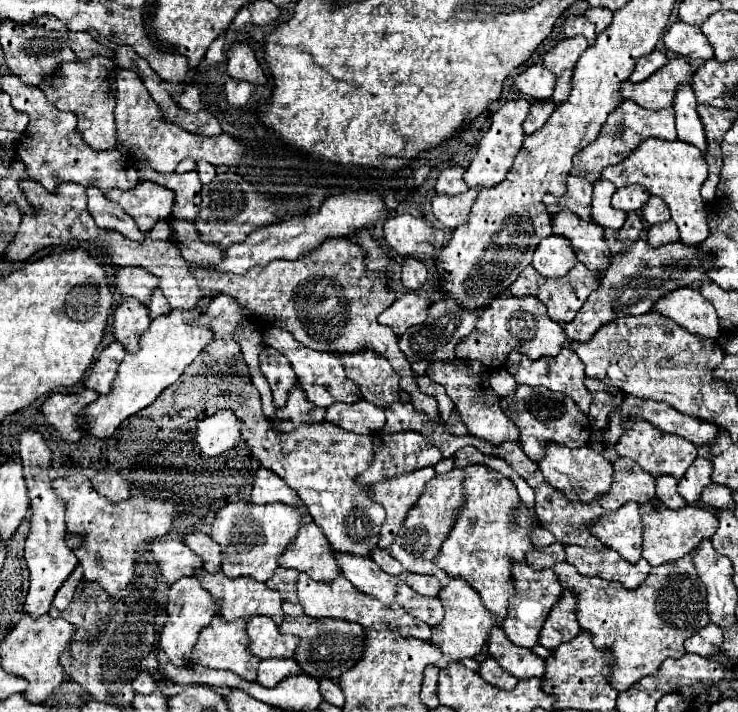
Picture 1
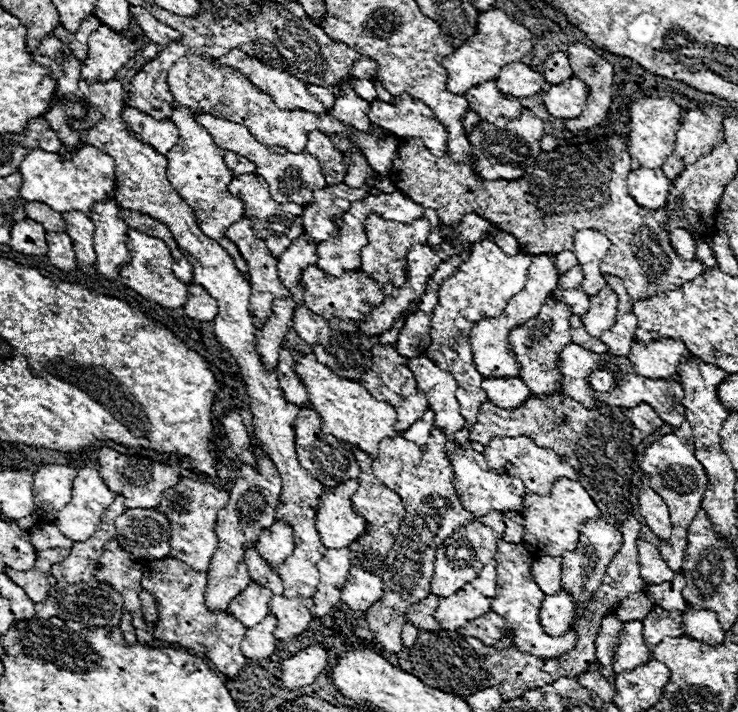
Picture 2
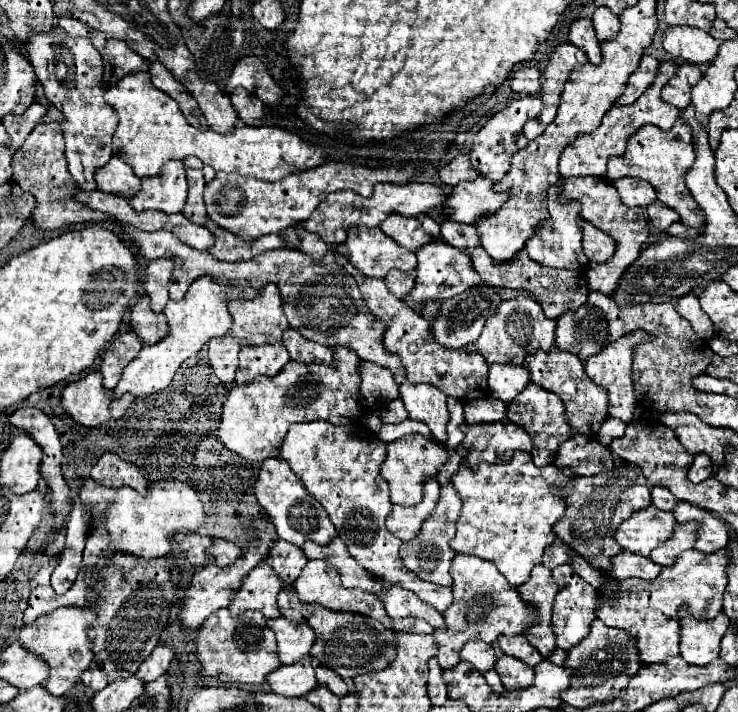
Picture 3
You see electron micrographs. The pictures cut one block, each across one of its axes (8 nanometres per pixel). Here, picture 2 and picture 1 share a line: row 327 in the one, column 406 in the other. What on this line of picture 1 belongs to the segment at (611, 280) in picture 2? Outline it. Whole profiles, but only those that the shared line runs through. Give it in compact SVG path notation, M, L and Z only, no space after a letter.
M302 572L296 586L298 586L298 600L304 608L304 614L312 618L324 618L324 616L344 618L350 622L358 622L368 630L396 630L402 636L414 636L422 640L428 640L432 636L432 628L428 624L424 624L422 620L416 620L414 616L408 616L408 612L404 612L402 608L386 608L378 600L364 596L344 576L330 582L316 582L310 576L304 576Z

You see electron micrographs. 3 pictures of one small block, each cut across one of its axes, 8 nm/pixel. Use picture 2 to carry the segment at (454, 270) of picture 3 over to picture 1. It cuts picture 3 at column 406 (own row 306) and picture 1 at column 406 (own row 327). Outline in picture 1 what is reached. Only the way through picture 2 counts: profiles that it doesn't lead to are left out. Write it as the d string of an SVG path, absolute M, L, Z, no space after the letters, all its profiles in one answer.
M402 294L392 302L390 308L386 308L378 320L386 326L390 326L396 334L404 334L410 326L422 324L428 316L432 300L422 298L418 294Z

